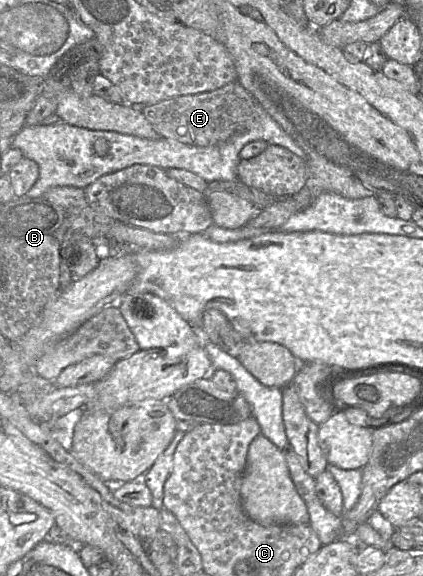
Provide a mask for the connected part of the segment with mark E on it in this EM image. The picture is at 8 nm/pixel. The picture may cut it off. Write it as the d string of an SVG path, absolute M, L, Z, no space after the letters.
M239 82L210 92L166 99L142 108L146 119L161 137L198 147L214 146L249 131L256 126L263 110L262 105Z

